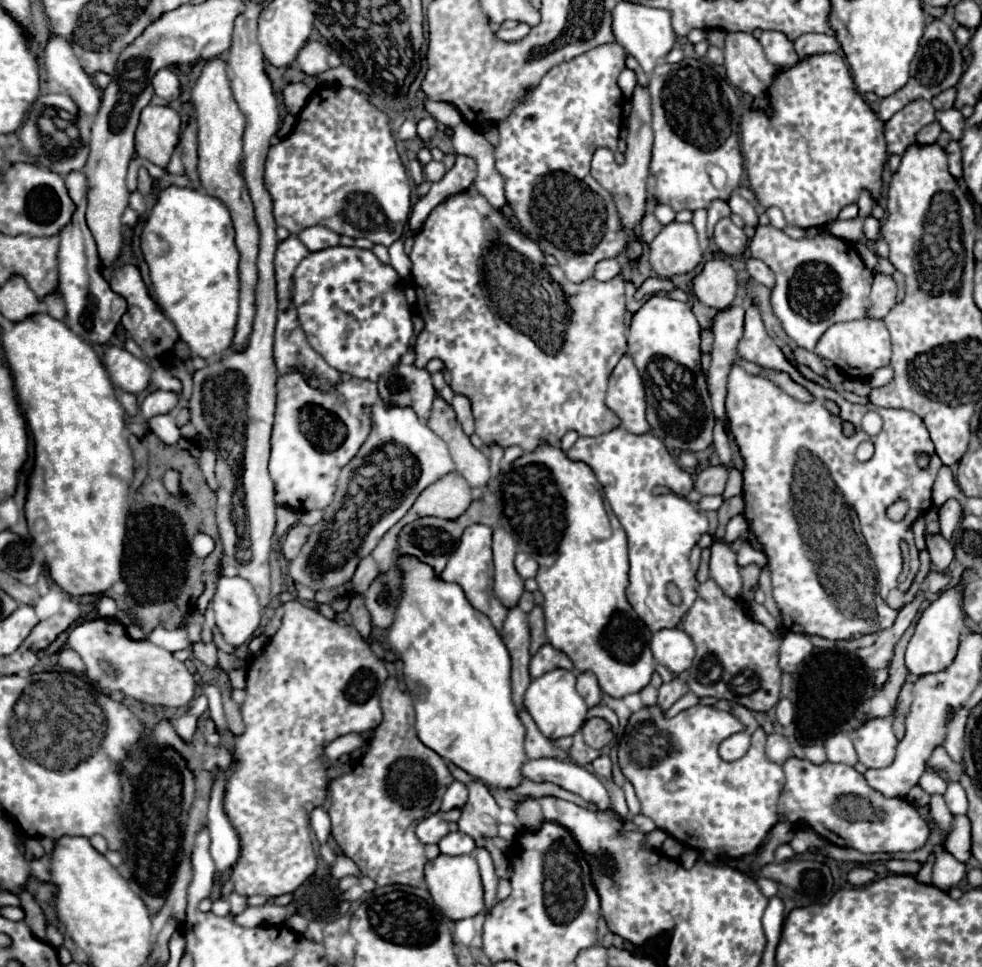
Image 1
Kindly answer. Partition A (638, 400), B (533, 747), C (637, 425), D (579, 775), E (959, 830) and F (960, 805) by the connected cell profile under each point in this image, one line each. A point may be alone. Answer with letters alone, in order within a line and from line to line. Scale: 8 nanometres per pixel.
A C
B
D
E
F

